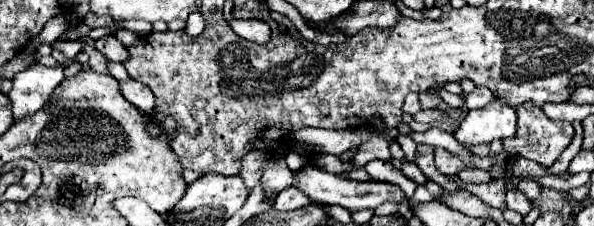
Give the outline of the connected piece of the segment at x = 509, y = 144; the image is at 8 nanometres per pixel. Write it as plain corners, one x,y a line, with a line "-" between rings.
525,101
517,107
517,117
519,117
519,123
517,123
517,133
511,137
511,139
505,139
501,141
503,143
503,149
507,153
507,157
525,157
525,159
531,159
531,161
537,161
541,165
553,165
561,151
567,149
567,145
571,143
571,135
573,135
573,127
571,123
567,121
553,121
549,119
541,107
533,105
533,101

